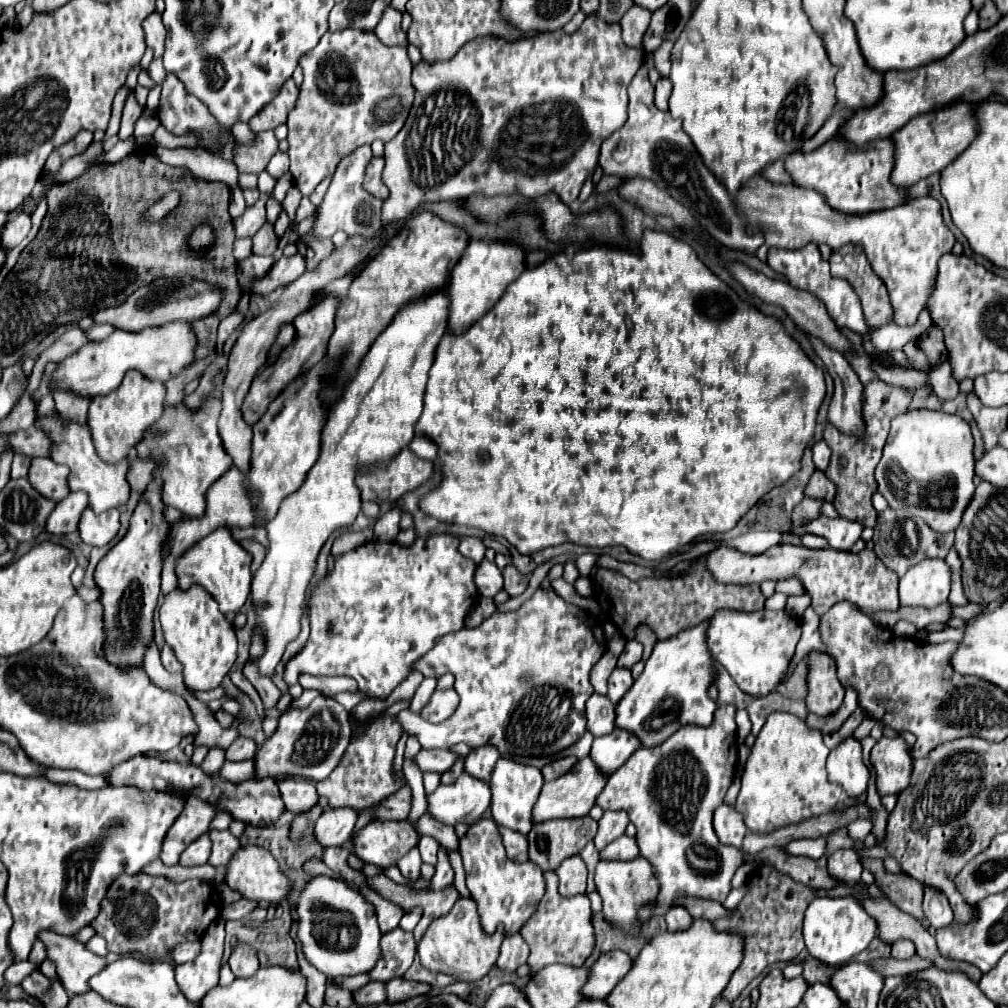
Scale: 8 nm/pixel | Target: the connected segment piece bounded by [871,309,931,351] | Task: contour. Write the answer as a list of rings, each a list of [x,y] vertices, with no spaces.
[[[923,310],[923,313],[917,317],[917,325],[913,327],[899,327],[899,325],[885,325],[877,331],[871,333],[873,345],[881,351],[893,351],[893,349],[903,349],[905,343],[913,341],[913,337],[919,337],[923,331],[931,327],[931,317],[929,311]]]

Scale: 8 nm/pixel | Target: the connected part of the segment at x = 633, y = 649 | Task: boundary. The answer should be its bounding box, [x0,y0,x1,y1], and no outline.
[617,641,643,669]

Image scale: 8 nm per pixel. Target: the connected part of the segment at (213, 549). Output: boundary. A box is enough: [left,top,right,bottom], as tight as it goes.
[177,527,251,615]

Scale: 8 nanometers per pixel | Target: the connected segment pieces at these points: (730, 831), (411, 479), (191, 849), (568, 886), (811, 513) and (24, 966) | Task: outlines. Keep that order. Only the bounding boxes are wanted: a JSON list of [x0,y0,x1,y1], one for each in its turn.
[[713,805,747,847],[357,449,433,507],[181,835,211,867],[555,855,587,897],[793,497,823,521],[5,961,37,985]]

